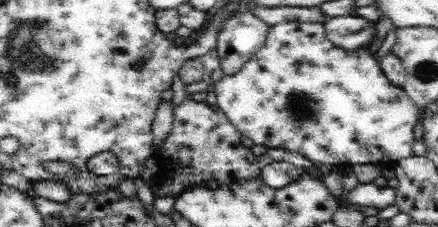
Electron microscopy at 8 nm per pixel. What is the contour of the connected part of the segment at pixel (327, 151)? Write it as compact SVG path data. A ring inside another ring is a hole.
M286 22L269 27L266 44L259 48L232 76L223 76L215 86L217 102L220 112L232 124L240 135L249 138L254 145L263 145L265 148L282 148L289 152L299 153L304 159L316 165L331 165L335 168L340 165L362 164L395 164L398 160L413 156L415 138L414 129L419 120L418 109L412 99L404 92L403 87L390 83L384 75L380 61L374 57L374 48L369 46L344 49L334 45L326 34L325 25L298 24Z

